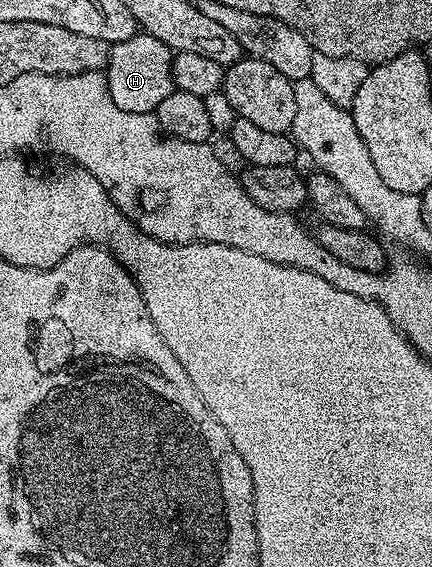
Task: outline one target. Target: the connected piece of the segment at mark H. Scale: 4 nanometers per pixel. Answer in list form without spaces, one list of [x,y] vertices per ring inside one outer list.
[[[139,33],[128,41],[120,41],[110,48],[110,56],[104,68],[108,81],[108,93],[112,101],[124,113],[154,113],[157,112],[160,101],[175,91],[172,65],[175,52],[170,50],[164,41],[156,41],[156,37]]]

